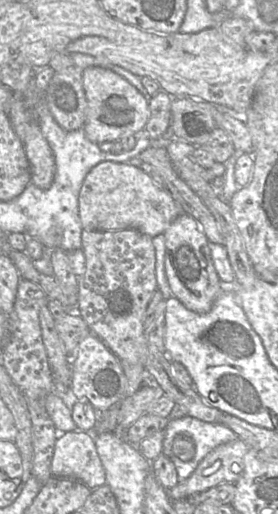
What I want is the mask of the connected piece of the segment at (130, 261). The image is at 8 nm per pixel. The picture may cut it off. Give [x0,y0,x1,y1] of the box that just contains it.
[78,229,158,398]

